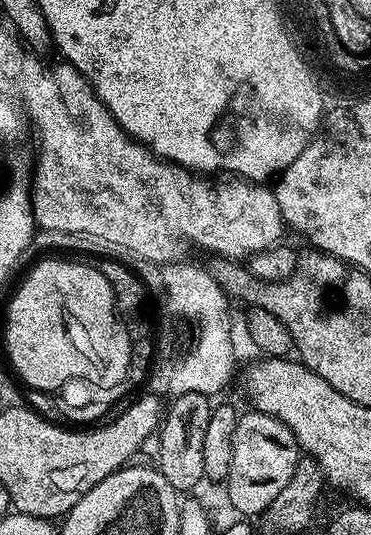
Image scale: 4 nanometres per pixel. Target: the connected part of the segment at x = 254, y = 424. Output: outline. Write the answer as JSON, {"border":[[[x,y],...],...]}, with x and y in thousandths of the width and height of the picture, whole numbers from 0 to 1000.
{"border":[[[650,772],[639,779],[625,817],[620,882],[609,895],[615,938],[647,964],[709,963],[728,942],[749,935],[749,920],[779,908],[782,890],[792,890],[814,854],[792,807],[782,807],[760,785],[725,774],[677,772]]]}

